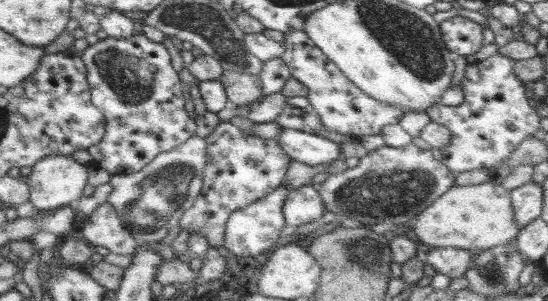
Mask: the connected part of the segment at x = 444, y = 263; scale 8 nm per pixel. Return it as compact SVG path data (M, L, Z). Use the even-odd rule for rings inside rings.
M434 248L427 253L427 265L431 265L436 273L443 273L451 279L455 279L465 275L465 270L471 264L470 250L461 248Z

